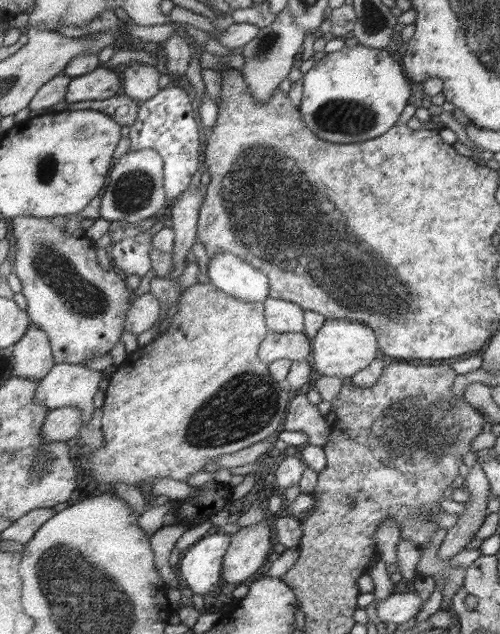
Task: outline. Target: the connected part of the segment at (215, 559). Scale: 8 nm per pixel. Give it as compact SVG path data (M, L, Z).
M214 533L202 537L182 553L178 576L185 588L204 596L218 588L222 560L231 546L232 534Z

